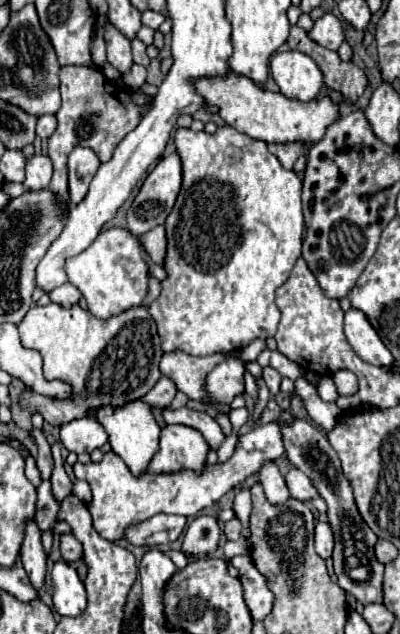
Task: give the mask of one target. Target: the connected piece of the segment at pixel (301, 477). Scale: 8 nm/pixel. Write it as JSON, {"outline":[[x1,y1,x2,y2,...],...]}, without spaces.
{"outline":[[292,467,286,475,286,485,290,489,290,495,294,499,300,499,300,501,312,501,320,495,316,495,316,487,312,487,312,481,308,479,308,475,304,475,300,469]]}

